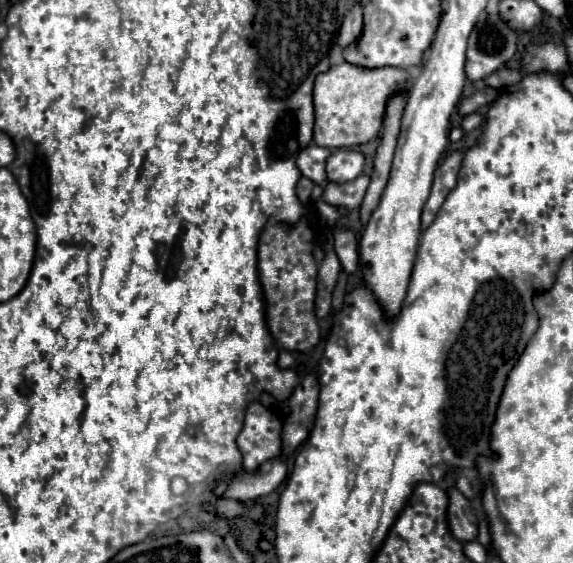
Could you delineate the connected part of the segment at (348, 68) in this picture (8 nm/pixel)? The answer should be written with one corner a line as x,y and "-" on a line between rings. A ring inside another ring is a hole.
340,62
332,66
328,72
318,74
314,82
314,142
330,150
340,150
376,140
382,130
388,98
406,92
410,80
410,74
402,68
388,66
368,70
348,62

